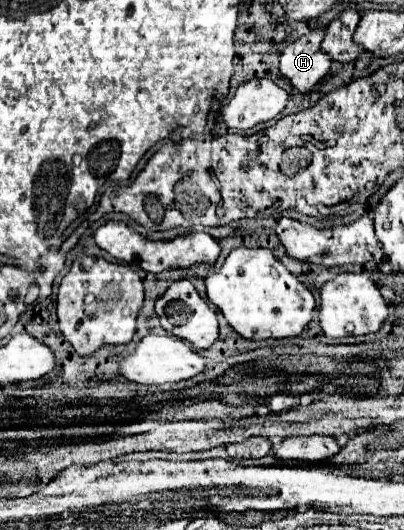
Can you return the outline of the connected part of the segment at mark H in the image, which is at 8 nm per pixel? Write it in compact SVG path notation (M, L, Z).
M323 28L287 42L279 56L281 76L287 78L297 90L309 92L331 68L331 56L321 50Z

